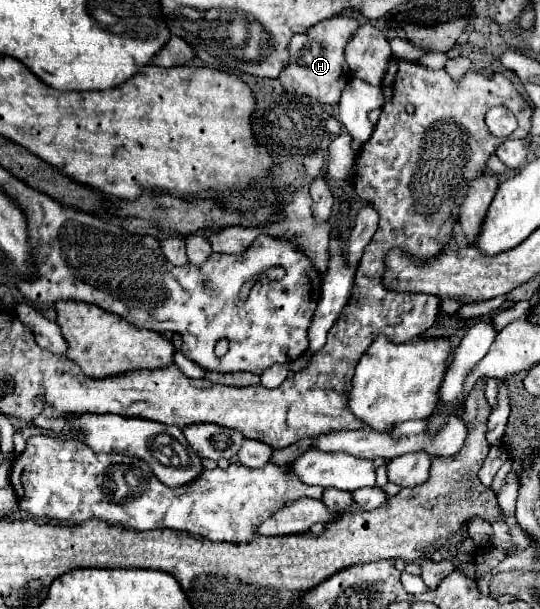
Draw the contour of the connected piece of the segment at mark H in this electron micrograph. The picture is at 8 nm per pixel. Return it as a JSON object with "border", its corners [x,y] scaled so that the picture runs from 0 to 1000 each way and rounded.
{"border":[[[620,26],[576,43],[565,56],[546,56],[535,69],[535,105],[520,115],[517,135],[539,154],[576,158],[594,171],[620,171],[631,161],[631,148],[646,135],[646,108],[635,95],[646,59],[665,46],[665,36],[639,26]]]}

